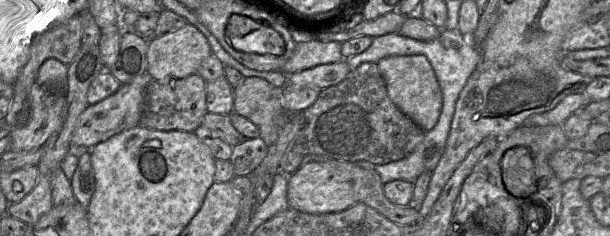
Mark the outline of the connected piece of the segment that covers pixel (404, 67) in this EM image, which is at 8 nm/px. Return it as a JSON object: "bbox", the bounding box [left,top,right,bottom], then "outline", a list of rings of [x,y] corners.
{"bbox":[376,55,442,131],"outline":[[[424,55],[388,56],[376,64],[391,101],[423,131],[430,131],[441,113],[442,91],[428,59]]]}

